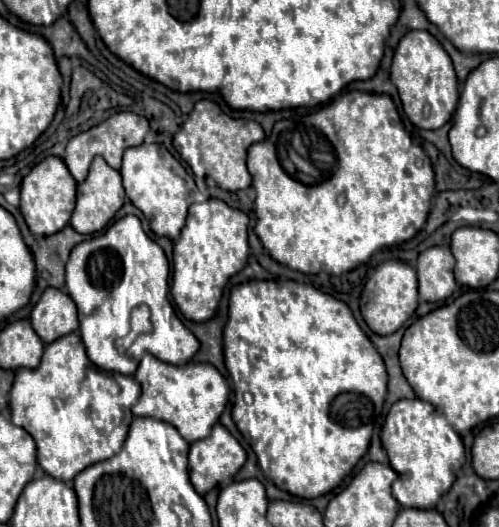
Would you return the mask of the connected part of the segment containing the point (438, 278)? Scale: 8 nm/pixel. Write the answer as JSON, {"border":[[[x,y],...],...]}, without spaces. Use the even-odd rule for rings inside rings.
{"border":[[[430,247],[418,255],[418,287],[422,301],[444,301],[456,289],[450,247]]]}

